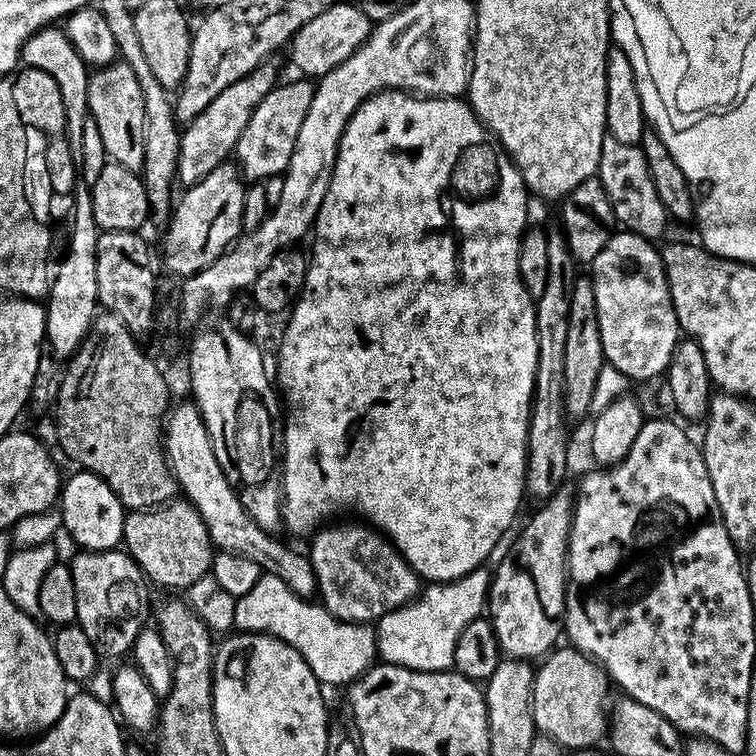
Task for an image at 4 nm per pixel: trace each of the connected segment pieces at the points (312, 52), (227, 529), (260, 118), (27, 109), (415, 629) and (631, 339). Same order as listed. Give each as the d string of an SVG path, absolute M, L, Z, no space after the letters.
M339 2L332 5L294 33L290 41L292 64L300 71L297 73L303 74L305 77L324 76L330 70L334 70L334 66L346 62L346 58L350 58L350 54L354 54L354 50L358 50L358 46L364 45L373 27L373 21L360 9L359 3Z
M187 403L180 404L177 408L175 405L167 413L166 427L162 432L164 454L173 476L176 477L179 491L201 515L213 545L219 551L237 552L258 562L265 573L277 575L288 584L295 595L305 598L315 597L318 587L312 561L303 551L295 552L294 549L279 544L274 537L267 536L252 521L253 513L246 507L245 501L240 499L236 489L226 478L226 474L222 474L218 458L214 458L212 443L200 412L195 403Z
M296 78L289 84L277 83L276 87L258 102L242 138L238 138L234 153L243 179L248 182L264 182L267 176L279 177L290 166L290 154L294 154L294 142L298 142L298 126L306 119L306 110L310 110L310 98L314 98L314 84L308 78Z
M21 67L13 75L13 99L22 122L28 127L38 128L47 138L46 161L52 190L57 197L73 195L78 186L78 164L75 153L69 146L66 126L65 99L58 82L50 74L37 68Z
M481 566L462 579L431 583L411 603L380 617L375 633L381 661L419 672L449 671L458 636L470 622L479 619L485 609L491 584L491 571L486 569Z
M627 230L613 231L612 237L606 242L606 246L602 246L602 251L598 253L598 258L594 258L590 265L590 279L594 286L594 302L598 302L598 330L602 334L602 350L604 351L605 361L613 364L619 372L628 377L629 381L636 380L652 380L655 376L663 377L668 370L668 364L672 360L672 355L676 349L676 344L682 339L680 323L674 314L674 302L670 298L670 290L668 289L668 279L666 278L666 270L664 263L660 257L660 248L655 243L646 238L642 238L638 234Z

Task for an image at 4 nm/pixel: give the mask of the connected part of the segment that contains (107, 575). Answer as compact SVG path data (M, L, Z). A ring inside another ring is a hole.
M83 550L75 553L77 556L70 560L70 567L74 574L74 594L78 594L78 614L76 615L76 623L80 625L80 629L86 633L86 638L90 638L90 642L94 645L94 650L101 658L108 658L108 656L124 656L127 657L131 653L134 642L138 638L140 629L145 627L147 618L150 616L150 608L148 612L148 588L150 589L150 581L139 565L132 560L132 557L124 550L113 550L110 552L86 552Z

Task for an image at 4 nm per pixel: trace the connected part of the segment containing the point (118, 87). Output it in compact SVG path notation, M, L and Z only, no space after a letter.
M123 62L97 67L88 77L88 115L98 122L102 134L105 157L113 164L126 166L126 170L140 172L146 154L146 110L142 102L142 86L134 78L134 70Z

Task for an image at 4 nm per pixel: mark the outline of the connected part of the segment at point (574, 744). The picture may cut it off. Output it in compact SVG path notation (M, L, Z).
M571 646L557 647L543 657L541 664L544 665L535 669L536 677L532 683L532 717L536 723L537 733L554 738L565 750L588 748L591 744L598 743L603 736L605 739L606 705L609 703L608 688L610 689L607 672L586 653Z

